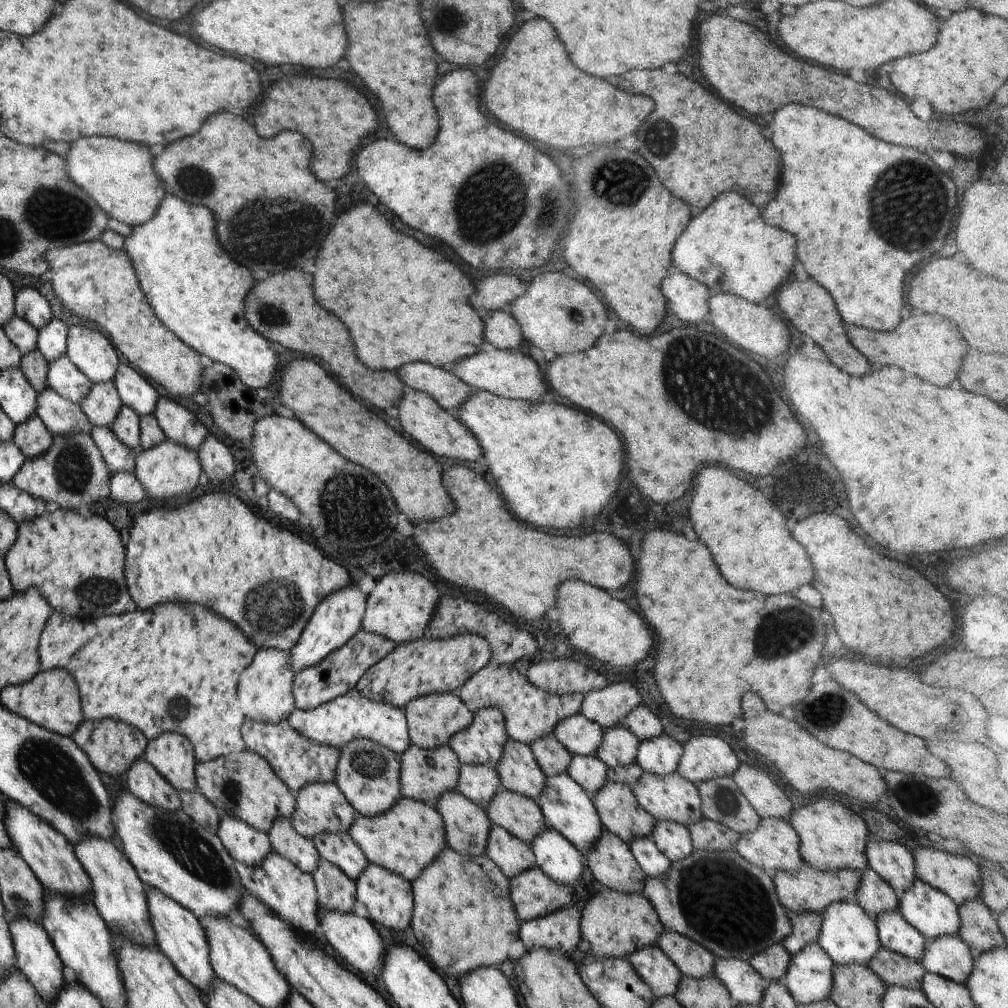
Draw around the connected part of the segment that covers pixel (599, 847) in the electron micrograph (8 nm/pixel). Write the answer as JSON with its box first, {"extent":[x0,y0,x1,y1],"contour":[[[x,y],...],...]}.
{"extent":[581,830,647,894],"contour":[[[602,830],[594,848],[581,853],[594,878],[618,892],[641,894],[647,876],[636,862],[630,847],[621,838]]]}

